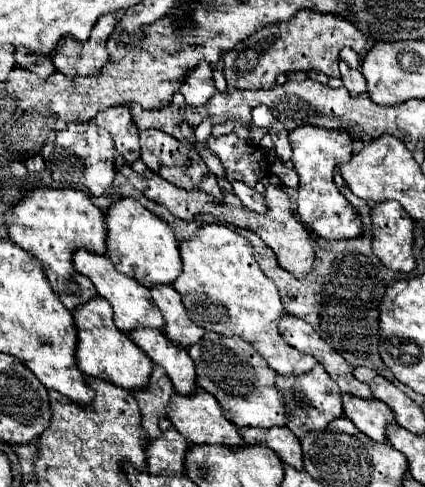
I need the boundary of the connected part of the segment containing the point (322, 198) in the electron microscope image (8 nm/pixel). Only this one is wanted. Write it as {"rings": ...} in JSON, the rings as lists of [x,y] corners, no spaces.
{"rings":[[[299,126],[289,132],[289,144],[293,150],[293,166],[299,174],[299,196],[297,196],[297,216],[299,220],[325,240],[347,240],[361,234],[361,218],[353,206],[341,196],[333,182],[333,170],[337,166],[335,158],[353,156],[351,136],[343,130],[323,130],[317,126]]]}

